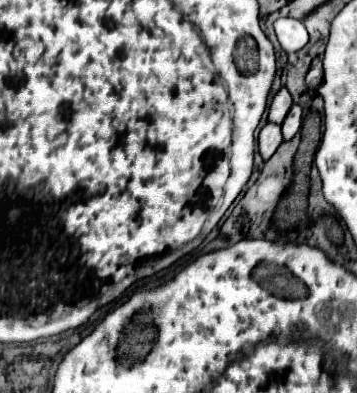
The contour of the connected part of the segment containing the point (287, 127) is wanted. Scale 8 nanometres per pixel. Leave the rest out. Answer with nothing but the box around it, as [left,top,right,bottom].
[281,105,303,139]

